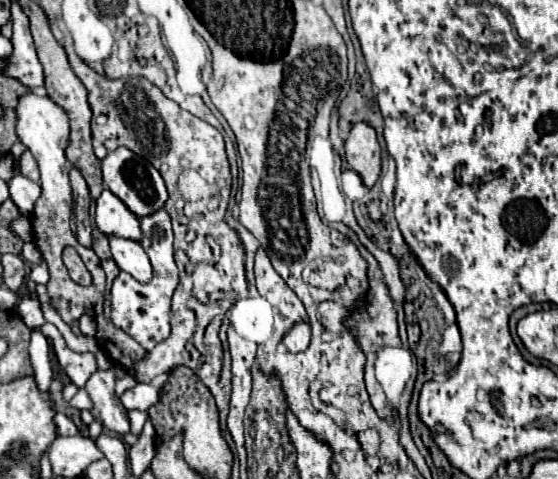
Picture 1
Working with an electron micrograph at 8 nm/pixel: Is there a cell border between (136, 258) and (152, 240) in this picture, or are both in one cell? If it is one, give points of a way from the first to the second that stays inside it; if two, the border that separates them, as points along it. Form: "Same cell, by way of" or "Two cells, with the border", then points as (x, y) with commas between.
Two cells, with the border (120, 272), (129, 273), (137, 281), (144, 284), (151, 281), (153, 278), (153, 268), (141, 242)

